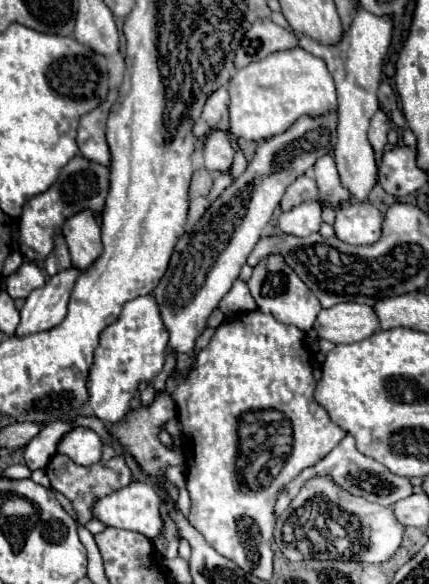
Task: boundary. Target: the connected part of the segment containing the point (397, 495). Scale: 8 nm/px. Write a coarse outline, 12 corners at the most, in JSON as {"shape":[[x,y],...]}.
{"shape":[[347,434],[279,496],[279,512],[309,478],[327,476],[353,496],[393,506],[407,478],[363,456]]}

